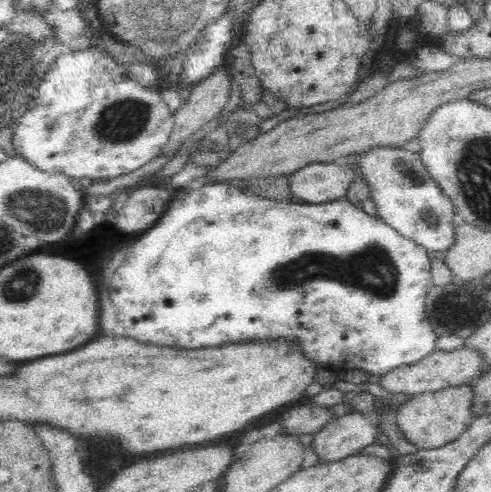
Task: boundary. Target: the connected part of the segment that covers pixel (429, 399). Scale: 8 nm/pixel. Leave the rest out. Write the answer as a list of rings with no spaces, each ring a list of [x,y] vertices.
[[[470,384],[412,395],[404,404],[398,405],[395,412],[396,424],[406,440],[416,448],[420,450],[440,448],[456,440],[472,424],[475,419],[471,409],[472,403],[473,387]]]

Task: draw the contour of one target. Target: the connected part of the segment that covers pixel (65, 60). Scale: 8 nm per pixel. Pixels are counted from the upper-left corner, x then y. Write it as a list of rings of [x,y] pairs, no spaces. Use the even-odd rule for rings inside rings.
[[[102,46],[74,52],[67,49],[52,62],[48,74],[34,90],[28,109],[12,126],[12,146],[15,156],[21,156],[44,172],[58,172],[68,179],[89,178],[92,182],[106,182],[109,178],[138,170],[161,154],[173,128],[173,113],[161,93],[144,88],[131,78],[124,63],[113,61],[113,56]]]

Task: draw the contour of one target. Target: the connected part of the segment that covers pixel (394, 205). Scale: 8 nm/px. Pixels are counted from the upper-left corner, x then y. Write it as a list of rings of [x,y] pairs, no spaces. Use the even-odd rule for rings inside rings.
[[[376,147],[361,152],[355,156],[349,156],[346,161],[353,164],[356,172],[360,173],[362,178],[370,187],[370,196],[374,201],[376,212],[388,226],[397,230],[402,236],[408,237],[416,244],[423,246],[426,250],[432,252],[448,251],[453,245],[455,237],[455,226],[457,220],[453,209],[452,201],[444,196],[441,188],[436,185],[436,182],[428,175],[428,171],[422,164],[418,152],[411,152],[403,147]]]

